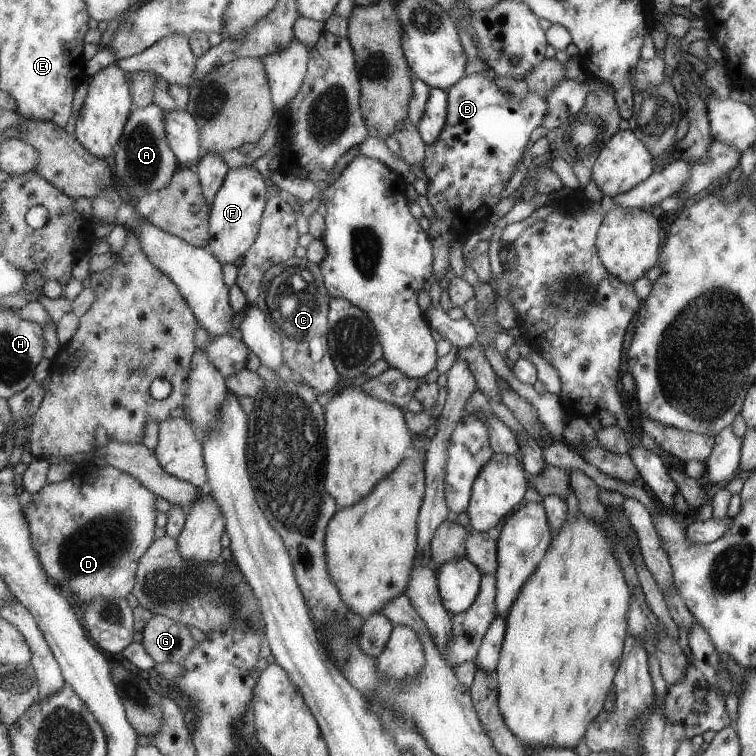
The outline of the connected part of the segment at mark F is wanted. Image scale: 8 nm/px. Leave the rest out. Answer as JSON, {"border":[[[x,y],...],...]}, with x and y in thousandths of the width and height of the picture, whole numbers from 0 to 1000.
{"border":[[[317,218],[312,222],[302,222],[295,234],[290,251],[284,255],[282,267],[278,270],[278,279],[275,283],[275,313],[276,320],[272,329],[276,336],[283,337],[287,347],[308,348],[311,343],[319,337],[332,325],[341,308],[341,299],[344,298],[344,288],[352,269],[352,250],[353,243],[344,228],[340,228],[332,218]]]}

